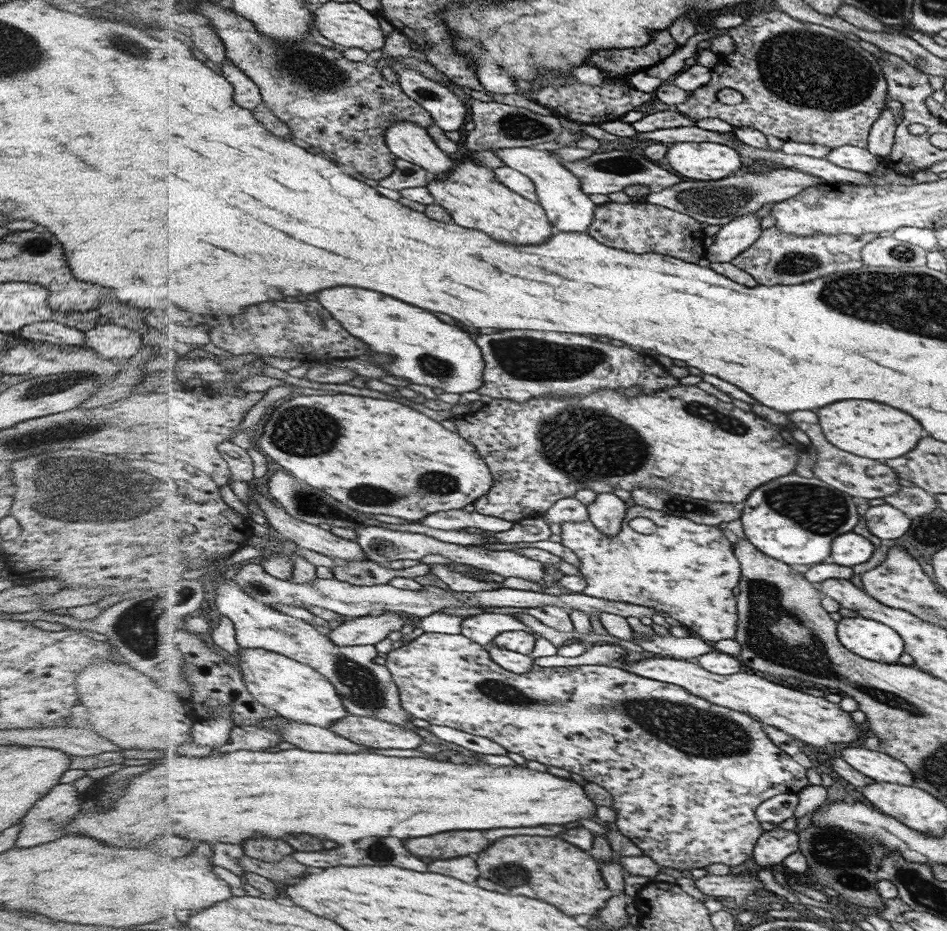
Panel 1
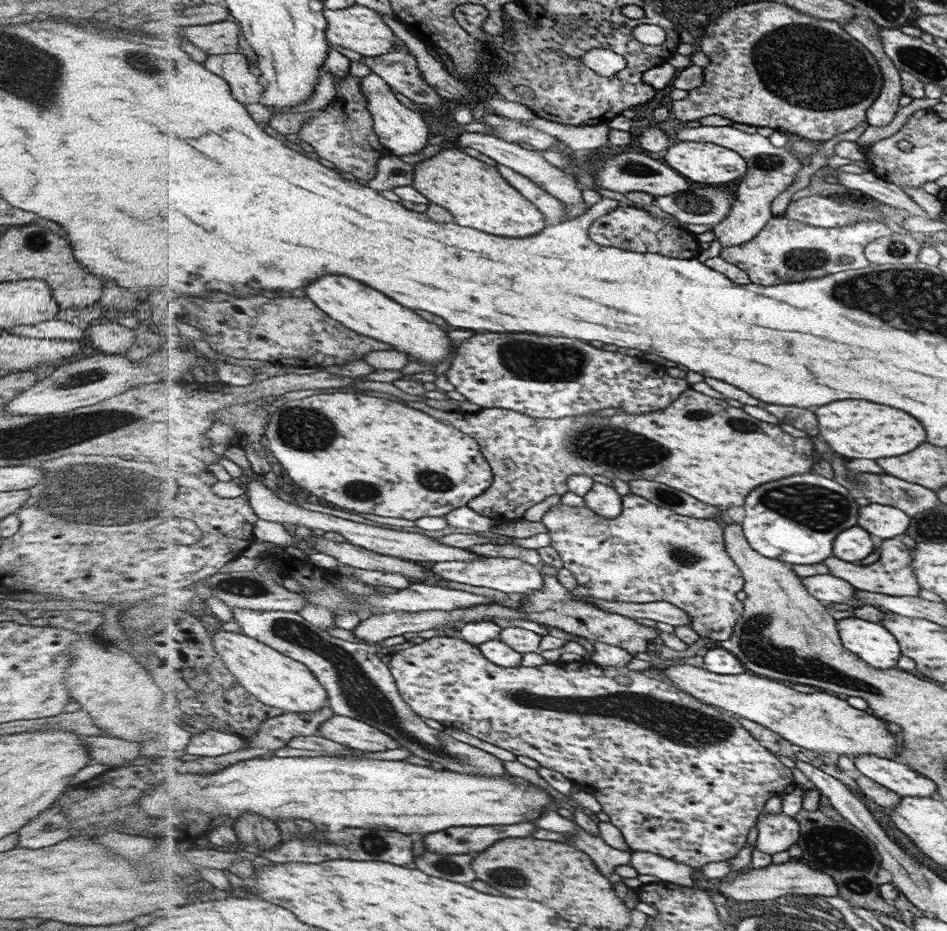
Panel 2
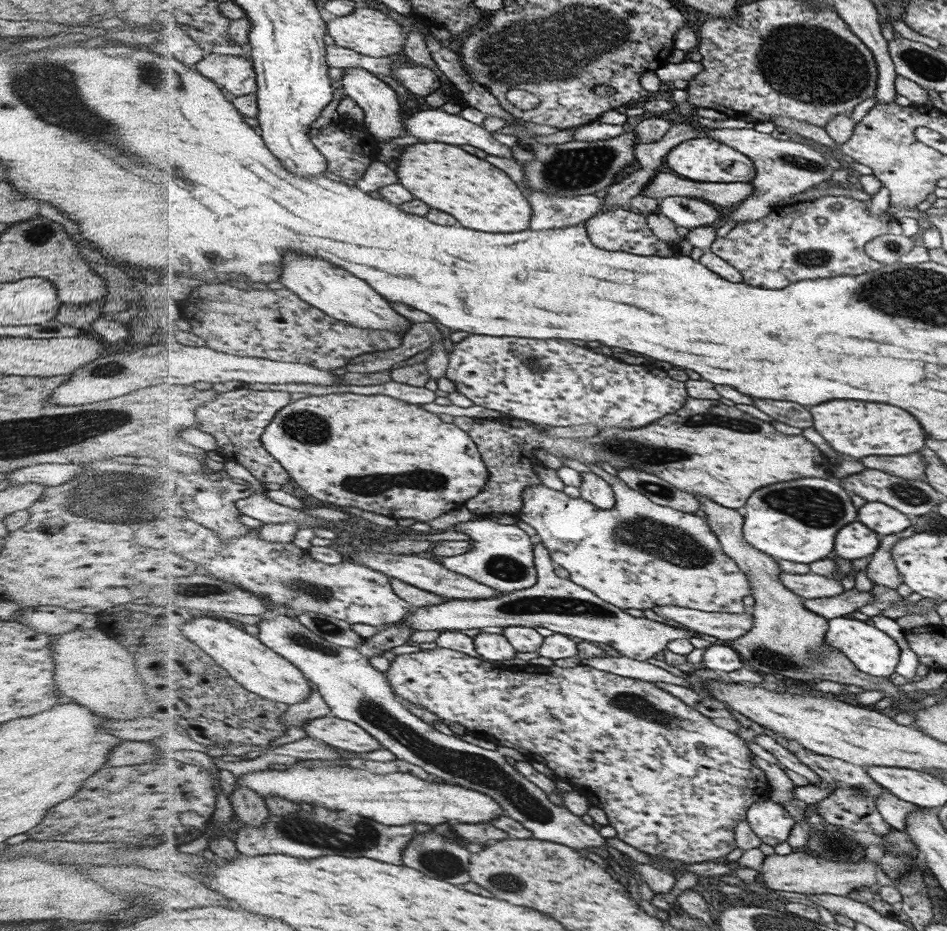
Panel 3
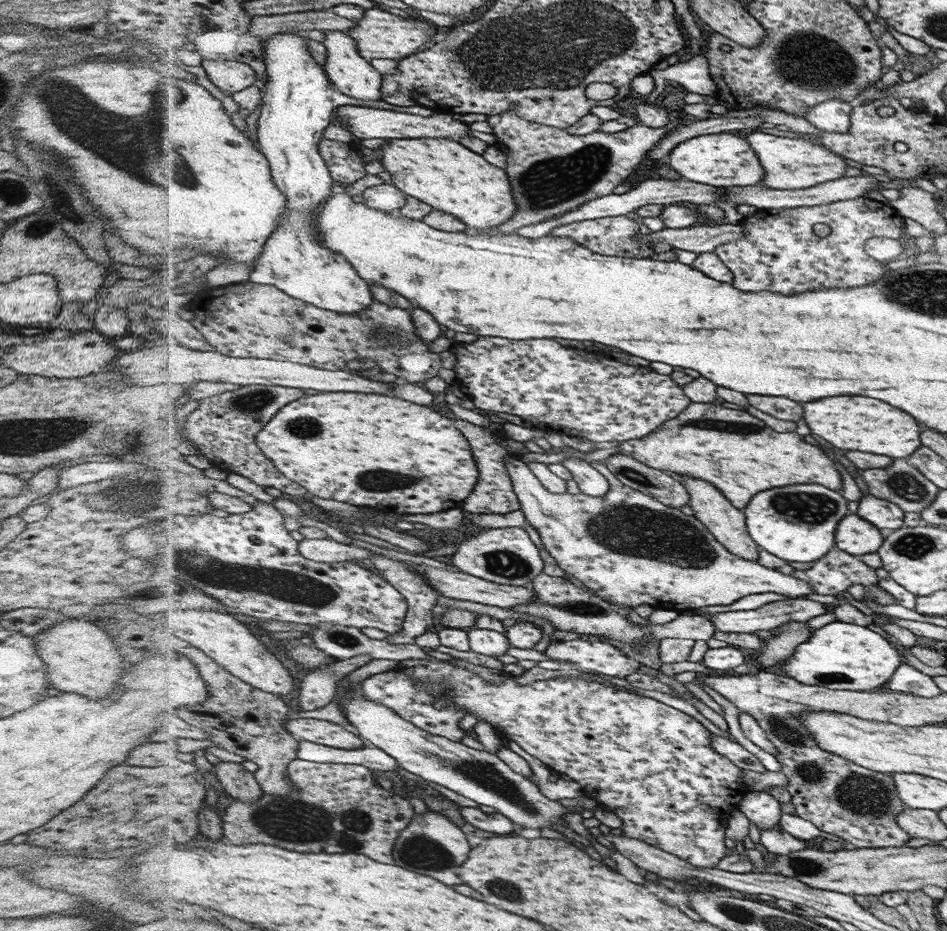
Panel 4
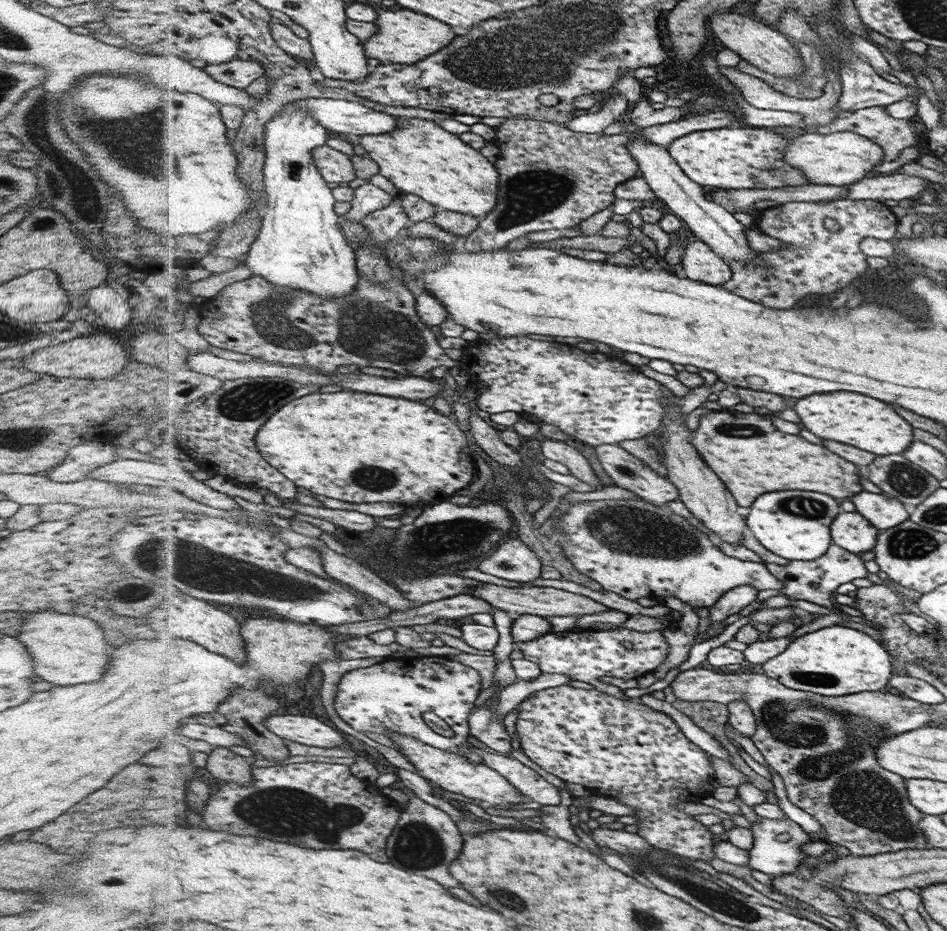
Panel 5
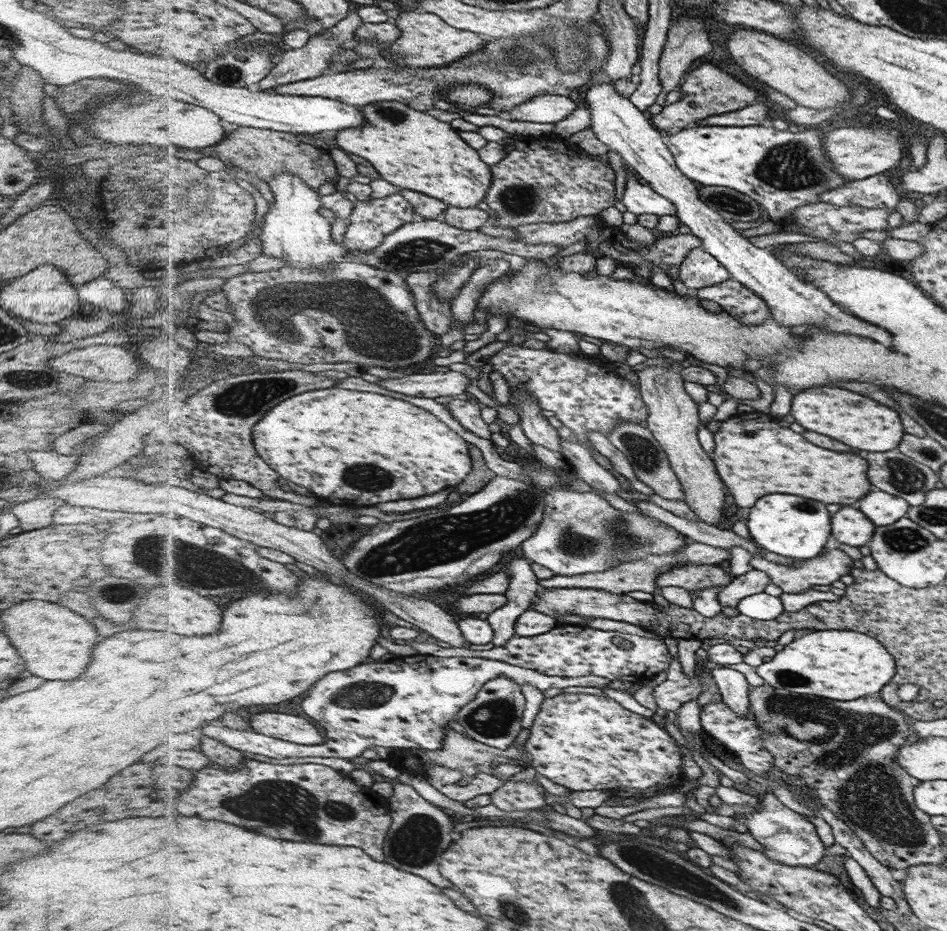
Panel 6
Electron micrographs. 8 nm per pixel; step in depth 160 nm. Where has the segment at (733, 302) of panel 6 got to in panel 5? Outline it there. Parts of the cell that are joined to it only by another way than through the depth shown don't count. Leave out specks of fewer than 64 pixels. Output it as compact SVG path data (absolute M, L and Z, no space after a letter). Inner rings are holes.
M842 198L834 201L819 202L791 202L782 204L778 208L760 211L756 217L756 226L762 233L783 242L783 248L772 252L759 252L753 258L753 262L741 260L728 260L731 270L734 272L731 280L722 286L735 292L742 298L751 299L752 302L764 302L764 306L772 306L778 310L788 310L794 304L806 296L823 295L834 292L840 288L848 287L852 282L860 279L870 271L866 263L866 253L861 248L861 242L866 237L894 238L899 218L892 213L884 202L868 200L852 200ZM832 218L840 225L837 232L828 231L824 227L824 220Z

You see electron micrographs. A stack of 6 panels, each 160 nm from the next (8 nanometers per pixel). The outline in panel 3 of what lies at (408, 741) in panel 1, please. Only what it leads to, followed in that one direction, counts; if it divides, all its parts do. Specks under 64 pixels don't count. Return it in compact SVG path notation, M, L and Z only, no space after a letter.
M333 714L310 721L304 729L308 736L339 749L361 753L385 748L374 734L370 734L359 723L338 718Z

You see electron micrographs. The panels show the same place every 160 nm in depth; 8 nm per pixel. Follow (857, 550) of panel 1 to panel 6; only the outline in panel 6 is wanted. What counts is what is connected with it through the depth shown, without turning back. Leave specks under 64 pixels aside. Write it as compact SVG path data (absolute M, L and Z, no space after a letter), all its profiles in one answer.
M842 508L832 516L832 534L835 542L860 548L876 533L876 526L856 508Z

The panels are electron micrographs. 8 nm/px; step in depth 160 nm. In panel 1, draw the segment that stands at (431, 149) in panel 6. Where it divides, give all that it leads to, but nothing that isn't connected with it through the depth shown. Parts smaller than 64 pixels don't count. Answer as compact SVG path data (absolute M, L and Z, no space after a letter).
M472 158L456 161L449 175L445 177L429 176L425 187L435 203L451 213L452 220L458 226L484 230L500 242L540 244L550 240L556 232L540 203L516 194L516 191L504 186L495 177L493 169L482 166Z

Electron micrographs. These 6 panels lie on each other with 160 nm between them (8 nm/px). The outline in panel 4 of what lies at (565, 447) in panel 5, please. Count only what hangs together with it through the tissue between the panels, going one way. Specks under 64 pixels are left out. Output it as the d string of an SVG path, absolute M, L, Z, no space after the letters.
M568 457L561 462L572 474L582 493L603 497L608 492L609 483L596 468L587 463L583 457Z

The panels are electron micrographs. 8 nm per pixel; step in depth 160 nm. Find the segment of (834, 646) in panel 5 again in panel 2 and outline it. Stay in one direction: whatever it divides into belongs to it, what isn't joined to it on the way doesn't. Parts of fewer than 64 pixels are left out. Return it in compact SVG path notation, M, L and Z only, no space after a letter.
M860 618L839 622L843 645L876 668L893 668L902 656L898 639L880 623Z

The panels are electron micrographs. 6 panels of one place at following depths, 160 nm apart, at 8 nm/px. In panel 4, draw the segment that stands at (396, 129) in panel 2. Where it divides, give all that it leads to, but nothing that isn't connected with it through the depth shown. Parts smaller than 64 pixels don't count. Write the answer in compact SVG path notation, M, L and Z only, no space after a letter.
M327 30L325 34L327 36L323 43L327 46L329 53L324 67L331 78L331 82L340 92L347 94L349 97L360 98L360 100L382 100L384 97L384 74L361 53L359 42L356 42L352 35L342 31Z

